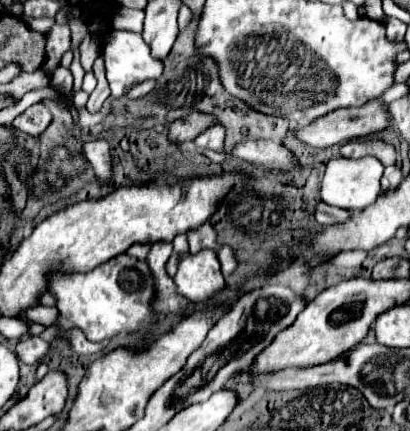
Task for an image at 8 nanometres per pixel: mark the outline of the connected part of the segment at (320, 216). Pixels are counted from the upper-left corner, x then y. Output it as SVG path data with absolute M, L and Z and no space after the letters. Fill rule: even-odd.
M319 202L317 208L315 208L315 220L317 220L321 226L339 224L339 222L347 220L347 216L351 216L351 212L345 212L345 210L341 210L341 208L333 208L333 206L325 206L323 202Z

